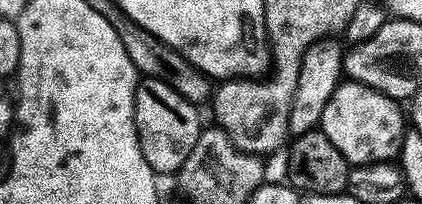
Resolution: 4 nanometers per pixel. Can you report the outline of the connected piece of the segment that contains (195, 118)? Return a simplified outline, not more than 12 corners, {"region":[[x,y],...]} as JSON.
{"region":[[146,76],[134,106],[142,158],[179,173],[202,121],[197,105]]}

